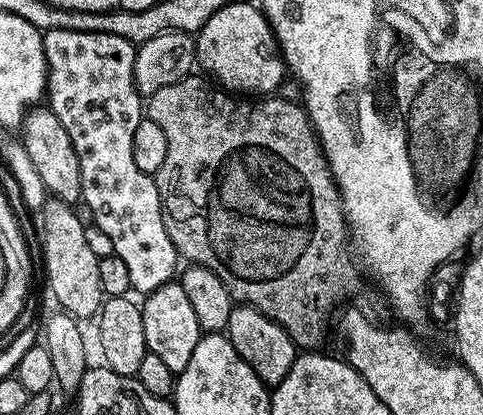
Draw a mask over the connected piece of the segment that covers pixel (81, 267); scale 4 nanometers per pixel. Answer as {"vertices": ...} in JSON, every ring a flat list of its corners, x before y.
{"vertices":[[53,197,40,210,42,216,42,259,46,262,45,286,50,287,61,310,73,315,78,321,93,320,102,310,102,286,100,285,99,252,94,252,86,227,75,208]]}

